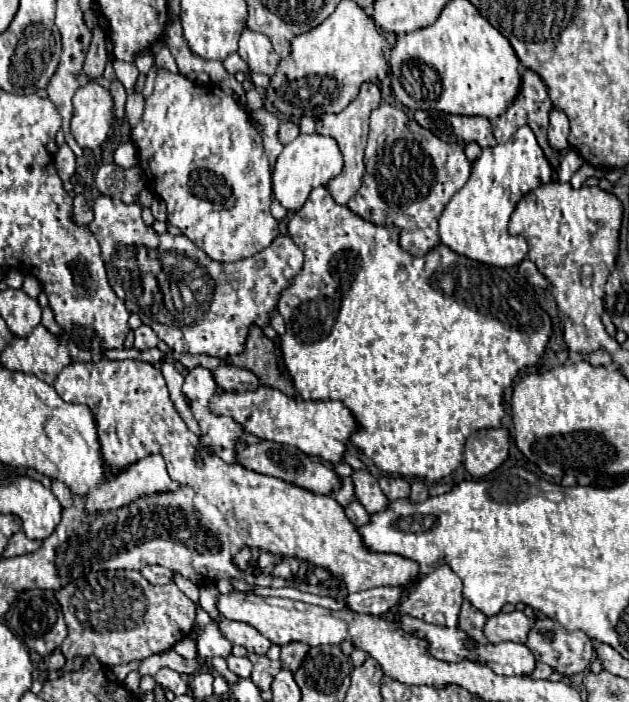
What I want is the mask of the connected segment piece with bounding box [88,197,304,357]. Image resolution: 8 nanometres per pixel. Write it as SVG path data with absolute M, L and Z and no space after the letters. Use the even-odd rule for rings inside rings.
M98 197L94 201L94 221L88 225L102 247L102 259L106 263L108 283L114 293L122 299L130 313L136 313L144 325L150 325L156 335L168 343L176 353L204 353L214 357L228 357L244 353L244 343L252 325L270 325L272 315L276 313L276 303L280 293L292 283L292 279L302 271L304 255L290 235L278 235L264 251L256 257L242 259L240 263L224 267L224 263L210 259L200 247L196 247L184 235L158 235L152 231L152 225L146 225L142 219L140 205L126 205L120 199Z

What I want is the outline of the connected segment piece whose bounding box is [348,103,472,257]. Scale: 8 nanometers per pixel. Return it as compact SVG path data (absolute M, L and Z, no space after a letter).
M380 103L380 107L370 115L362 187L356 197L348 201L348 209L376 225L382 223L382 215L392 215L394 225L402 229L402 249L420 257L440 243L438 219L452 195L468 181L470 169L472 163L466 159L462 145L440 141L402 109Z

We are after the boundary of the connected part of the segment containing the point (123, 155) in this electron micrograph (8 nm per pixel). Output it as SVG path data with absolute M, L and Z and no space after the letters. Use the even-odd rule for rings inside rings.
M130 141L118 143L118 149L114 151L114 163L116 163L118 167L130 169L130 167L136 165L136 161L138 161L138 151L136 151L134 143L130 143Z

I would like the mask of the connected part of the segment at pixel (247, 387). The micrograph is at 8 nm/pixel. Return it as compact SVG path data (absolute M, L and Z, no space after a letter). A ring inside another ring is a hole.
M222 365L214 369L214 377L224 391L254 391L260 385L258 377L252 371L234 365Z

